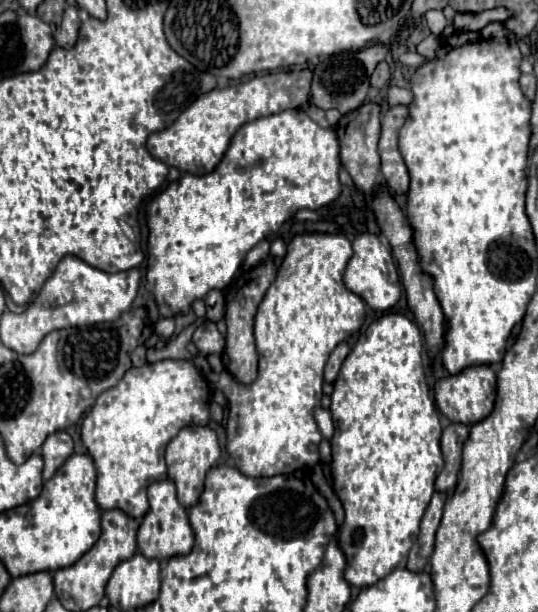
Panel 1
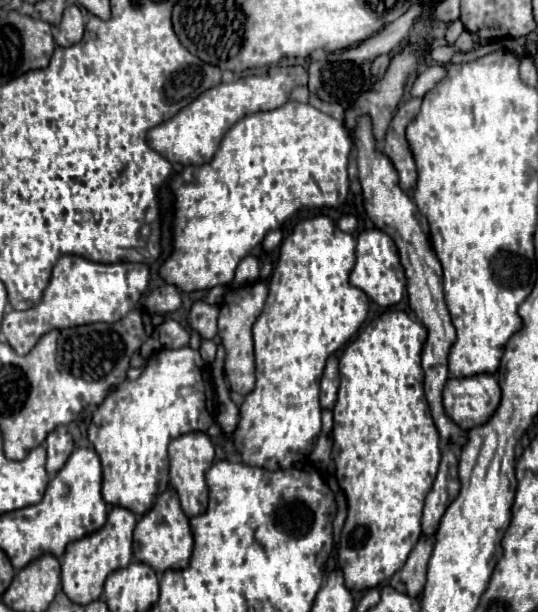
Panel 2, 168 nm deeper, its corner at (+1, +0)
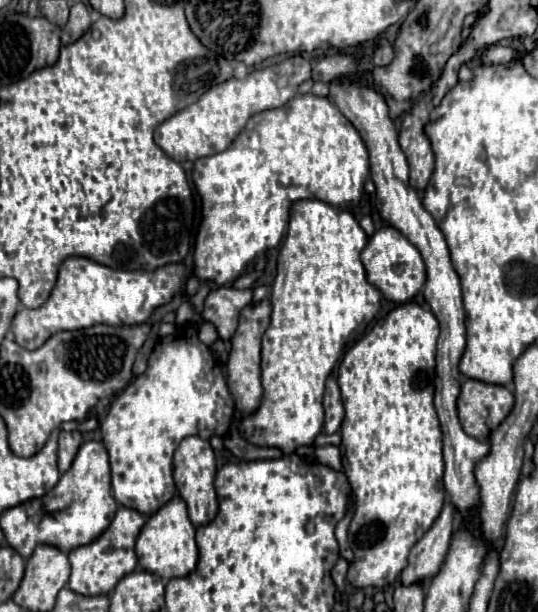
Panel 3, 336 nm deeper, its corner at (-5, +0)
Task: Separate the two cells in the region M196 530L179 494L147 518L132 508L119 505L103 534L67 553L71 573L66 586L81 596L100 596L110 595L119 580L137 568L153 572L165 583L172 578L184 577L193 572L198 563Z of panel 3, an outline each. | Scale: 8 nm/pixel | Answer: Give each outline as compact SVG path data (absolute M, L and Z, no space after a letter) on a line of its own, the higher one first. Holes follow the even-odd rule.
M179 494L162 505L153 516L146 518L135 545L138 568L153 572L165 583L172 578L184 577L196 569L199 553L196 545L197 527L188 516L187 506Z
M119 505L110 526L89 544L73 548L67 553L71 573L67 587L81 596L110 595L119 580L138 568L135 545L146 518L132 508Z

